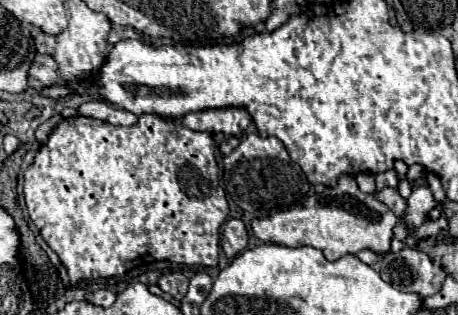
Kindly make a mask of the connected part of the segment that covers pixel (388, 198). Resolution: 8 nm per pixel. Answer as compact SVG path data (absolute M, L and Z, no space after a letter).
M384 188L384 190L380 190L378 194L376 194L376 198L380 200L380 202L384 202L398 218L404 214L404 210L406 210L406 200L398 194L398 190L396 188Z

